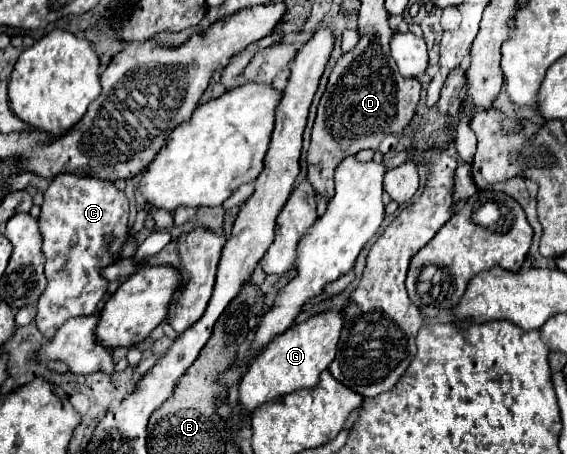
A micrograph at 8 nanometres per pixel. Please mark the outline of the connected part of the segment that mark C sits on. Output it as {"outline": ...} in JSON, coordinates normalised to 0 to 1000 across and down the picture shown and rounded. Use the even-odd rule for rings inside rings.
{"outline":[[[102,383],[85,419],[78,423],[74,471],[71,471],[71,511],[74,511],[74,555],[81,564],[78,604],[85,630],[71,661],[63,665],[63,718],[81,749],[102,731],[102,722],[134,696],[166,692],[173,665],[190,639],[190,617],[180,608],[180,595],[201,581],[222,542],[226,524],[226,441],[215,419],[194,396],[166,388],[134,388],[134,383]],[[187,520],[198,520],[198,533],[187,533]]]}

